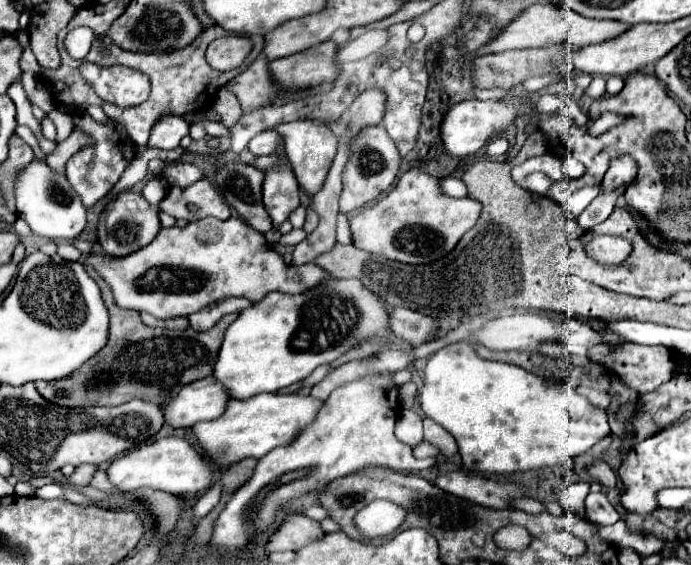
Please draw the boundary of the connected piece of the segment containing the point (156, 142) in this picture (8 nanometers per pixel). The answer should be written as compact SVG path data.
M176 115L162 117L150 133L148 147L170 151L170 149L176 149L180 145L180 139L184 135L188 135L188 123L182 117L176 117Z

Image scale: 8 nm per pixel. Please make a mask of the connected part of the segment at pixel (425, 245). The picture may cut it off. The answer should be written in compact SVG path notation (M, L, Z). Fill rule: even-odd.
M406 171L398 185L376 205L350 219L354 245L362 251L384 255L386 259L420 265L444 257L462 235L478 221L482 205L474 199L446 197L438 189L438 179L420 171Z

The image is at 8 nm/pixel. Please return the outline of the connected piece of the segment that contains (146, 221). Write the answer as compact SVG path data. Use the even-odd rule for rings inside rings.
M132 191L118 193L114 201L110 201L98 219L98 243L112 257L124 257L128 253L138 251L148 245L160 231L158 211L140 195Z

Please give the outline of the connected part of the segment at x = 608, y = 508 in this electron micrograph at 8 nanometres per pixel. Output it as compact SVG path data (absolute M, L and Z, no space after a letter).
M598 491L598 493L590 493L586 497L586 519L600 523L600 525L612 525L616 519L616 509L612 507L612 503L608 501L608 497Z

